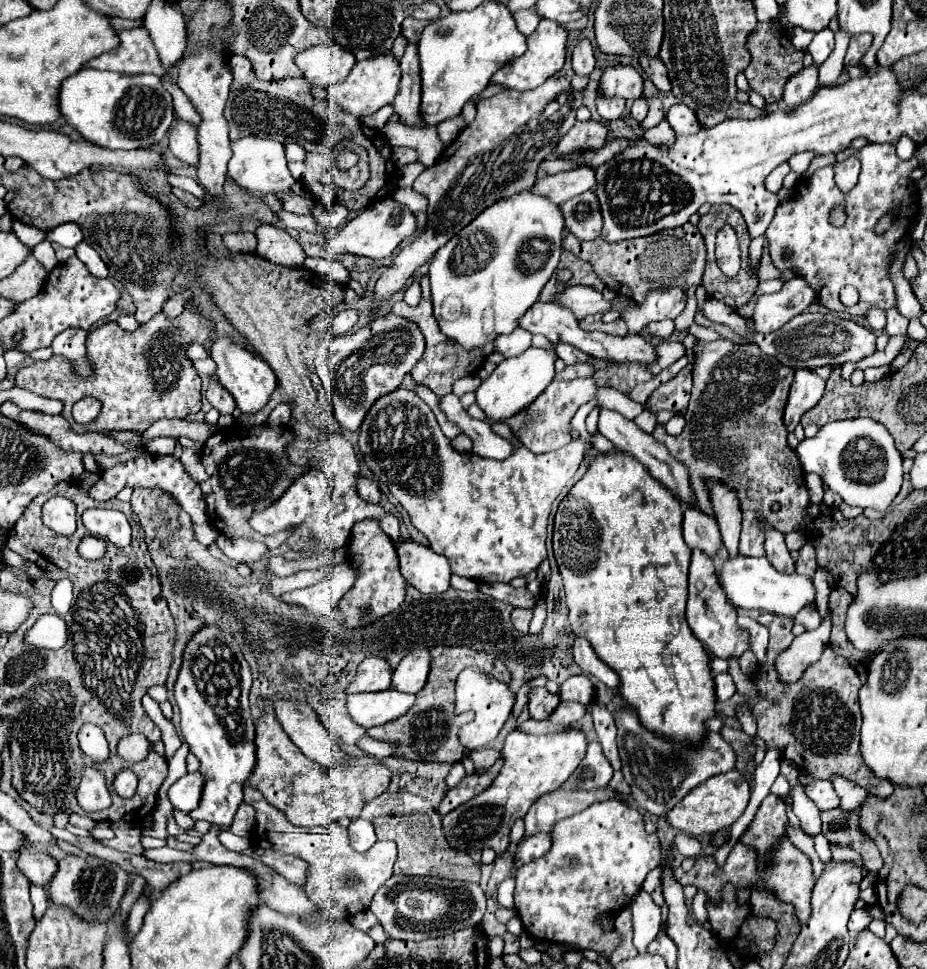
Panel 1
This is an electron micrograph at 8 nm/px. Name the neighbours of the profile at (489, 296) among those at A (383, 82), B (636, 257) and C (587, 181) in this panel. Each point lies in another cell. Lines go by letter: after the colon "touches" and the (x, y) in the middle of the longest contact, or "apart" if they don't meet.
A: apart
B: touches (562, 240)
C: touches (546, 195)

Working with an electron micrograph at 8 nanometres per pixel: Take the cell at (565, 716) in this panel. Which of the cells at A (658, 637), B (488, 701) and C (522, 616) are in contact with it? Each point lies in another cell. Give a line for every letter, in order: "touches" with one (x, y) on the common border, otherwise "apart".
A: apart
B: apart
C: apart

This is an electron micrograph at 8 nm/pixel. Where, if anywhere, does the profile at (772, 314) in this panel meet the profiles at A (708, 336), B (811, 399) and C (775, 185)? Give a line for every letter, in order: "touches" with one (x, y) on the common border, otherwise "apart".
A: apart
B: apart
C: apart

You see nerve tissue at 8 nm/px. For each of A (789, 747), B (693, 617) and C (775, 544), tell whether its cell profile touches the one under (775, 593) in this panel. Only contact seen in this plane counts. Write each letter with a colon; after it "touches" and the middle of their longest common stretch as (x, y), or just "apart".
A: touches (778, 614)
B: touches (725, 593)
C: touches (776, 568)

